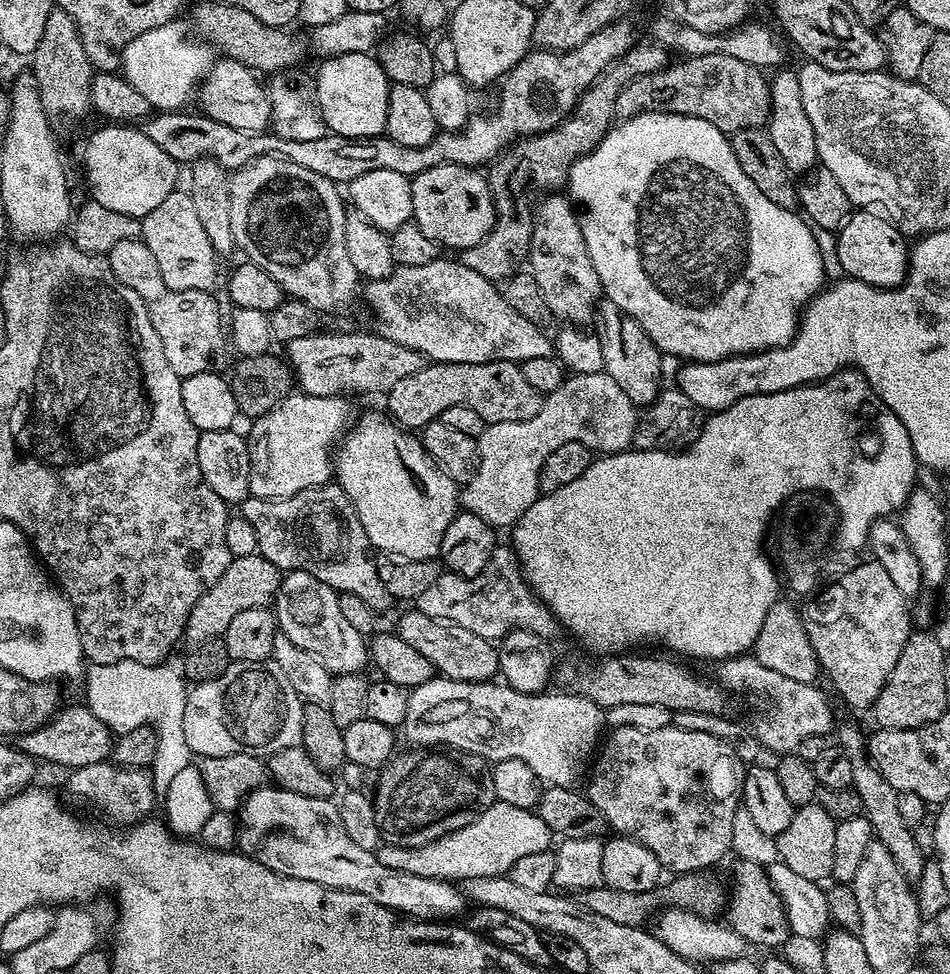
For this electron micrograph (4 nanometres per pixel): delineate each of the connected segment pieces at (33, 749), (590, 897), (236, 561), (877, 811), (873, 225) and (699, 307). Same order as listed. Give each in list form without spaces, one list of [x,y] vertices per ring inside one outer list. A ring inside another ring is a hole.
[[[65,707],[55,718],[48,723],[38,726],[34,730],[23,733],[19,737],[18,744],[24,755],[31,756],[37,762],[45,760],[48,764],[61,764],[65,770],[73,770],[94,763],[107,761],[112,755],[114,733],[88,707]]]
[[[708,870],[681,872],[673,875],[668,885],[665,883],[651,892],[627,892],[605,887],[591,888],[575,893],[574,899],[582,906],[586,906],[586,910],[594,910],[594,914],[602,914],[602,918],[610,918],[610,922],[622,922],[622,926],[634,926],[635,928],[647,925],[648,915],[652,911],[655,913],[661,906],[680,908],[682,911],[690,911],[705,918],[716,918],[719,917],[719,912],[721,915],[725,911],[726,904],[722,896],[720,900],[720,888],[716,885],[712,874]]]
[[[234,556],[222,578],[218,578],[218,582],[214,582],[198,602],[194,602],[194,610],[190,610],[190,618],[184,627],[183,643],[191,646],[223,637],[226,626],[230,626],[230,618],[242,614],[242,610],[269,607],[276,599],[281,579],[280,569],[264,556]]]
[[[844,724],[837,727],[838,746],[843,749],[853,767],[853,788],[860,798],[862,798],[864,815],[870,821],[875,839],[890,851],[894,862],[902,870],[905,877],[910,882],[917,881],[924,874],[926,863],[925,853],[914,841],[912,829],[905,826],[902,814],[899,813],[897,794],[892,786],[882,778],[875,764],[867,751],[867,741],[865,733],[861,733],[859,728],[852,724]]]
[[[856,210],[852,217],[835,233],[836,260],[845,277],[861,280],[875,288],[897,288],[908,278],[910,244],[903,232],[899,232],[876,210]]]
[[[643,112],[641,116],[632,116],[617,125],[617,128],[609,127],[605,131],[603,140],[591,152],[577,158],[566,185],[578,209],[582,238],[586,238],[586,250],[590,250],[590,262],[594,262],[594,271],[598,273],[606,299],[634,318],[634,322],[646,330],[661,353],[684,362],[709,364],[715,360],[750,356],[753,352],[782,348],[792,343],[796,339],[800,318],[808,301],[821,291],[825,283],[824,256],[816,241],[817,233],[810,227],[809,221],[791,208],[774,206],[774,202],[770,202],[770,198],[766,198],[766,194],[762,194],[762,190],[758,190],[758,186],[746,178],[742,166],[738,166],[738,158],[734,158],[731,139],[718,130],[718,126],[710,126],[710,122],[702,118],[669,112]]]

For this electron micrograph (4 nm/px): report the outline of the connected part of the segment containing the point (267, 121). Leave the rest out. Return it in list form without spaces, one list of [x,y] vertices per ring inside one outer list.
[[[220,58],[209,68],[198,88],[199,111],[243,132],[263,133],[272,123],[272,107],[267,87],[259,84],[257,73],[242,62]]]

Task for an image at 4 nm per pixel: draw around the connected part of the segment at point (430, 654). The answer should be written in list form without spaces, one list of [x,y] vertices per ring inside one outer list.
[[[418,610],[404,612],[400,616],[398,635],[403,638],[418,654],[430,658],[433,669],[441,677],[466,681],[491,681],[500,670],[500,652],[491,640],[458,626],[458,622],[435,620]]]

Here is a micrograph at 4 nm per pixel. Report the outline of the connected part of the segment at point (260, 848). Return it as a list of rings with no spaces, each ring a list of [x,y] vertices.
[[[279,786],[255,788],[245,796],[238,808],[238,848],[244,855],[260,864],[265,864],[279,876],[302,878],[306,882],[318,882],[327,888],[341,888],[351,892],[361,892],[374,902],[391,908],[408,918],[429,922],[448,922],[460,911],[465,911],[466,897],[455,883],[434,878],[422,878],[418,874],[408,874],[402,870],[390,870],[390,866],[382,866],[375,852],[362,850],[356,845],[350,834],[346,834],[346,826],[342,826],[339,807],[331,799],[319,800],[306,798],[297,792],[287,792]]]

